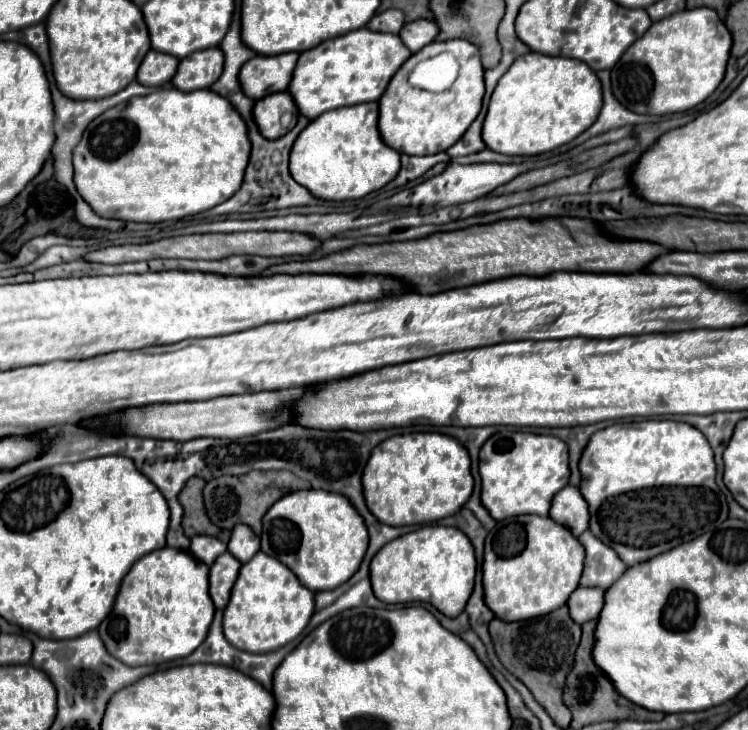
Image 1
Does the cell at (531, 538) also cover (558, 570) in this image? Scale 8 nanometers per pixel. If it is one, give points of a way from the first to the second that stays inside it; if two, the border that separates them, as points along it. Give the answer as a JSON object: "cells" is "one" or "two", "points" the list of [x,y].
{"cells":"one","points":[[556,561]]}

